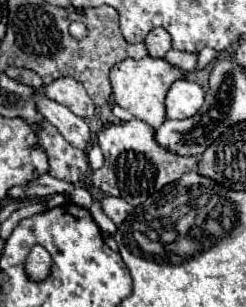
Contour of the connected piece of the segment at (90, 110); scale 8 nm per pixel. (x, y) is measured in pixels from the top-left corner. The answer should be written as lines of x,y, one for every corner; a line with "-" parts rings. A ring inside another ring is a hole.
58,78
44,86
44,94
66,106
70,112
74,112
80,118
90,118
94,114
94,102
86,94
84,86
74,78

